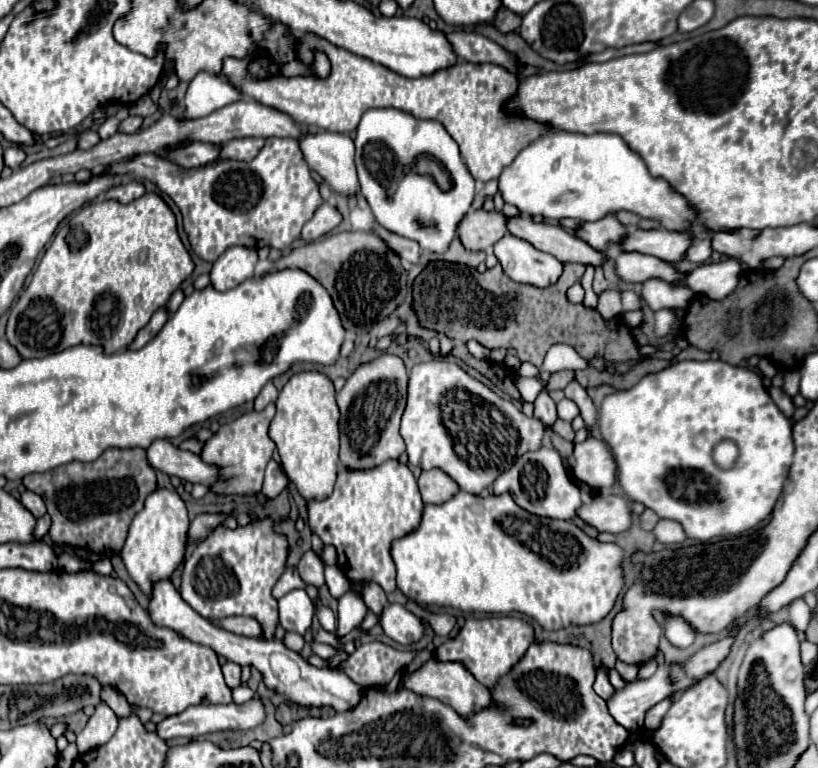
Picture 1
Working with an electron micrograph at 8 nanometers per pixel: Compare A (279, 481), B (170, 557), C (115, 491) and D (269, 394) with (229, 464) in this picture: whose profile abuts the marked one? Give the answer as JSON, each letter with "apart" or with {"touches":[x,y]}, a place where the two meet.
{"A":{"touches":[264,473]},"B":"apart","C":"apart","D":{"touches":[264,407]}}

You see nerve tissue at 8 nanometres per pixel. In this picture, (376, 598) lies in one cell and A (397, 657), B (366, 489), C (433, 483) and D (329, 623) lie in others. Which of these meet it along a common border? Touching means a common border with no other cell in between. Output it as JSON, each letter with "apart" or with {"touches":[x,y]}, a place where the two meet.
{"A":"apart","B":{"touches":[370,583]},"C":"apart","D":"apart"}

